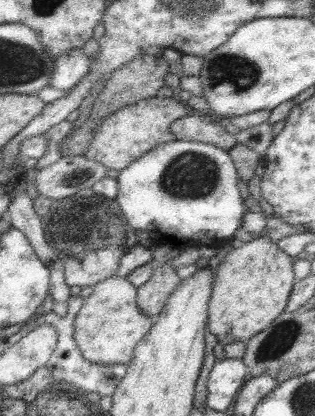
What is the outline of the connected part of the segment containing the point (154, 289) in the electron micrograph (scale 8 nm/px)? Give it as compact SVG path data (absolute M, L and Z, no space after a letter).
M169 260L156 264L149 280L136 287L137 309L149 318L159 315L167 302L168 294L172 293L181 281L174 269L168 264Z

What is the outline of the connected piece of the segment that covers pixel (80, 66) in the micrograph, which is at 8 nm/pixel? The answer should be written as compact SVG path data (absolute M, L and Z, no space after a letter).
M81 46L61 54L54 59L48 86L57 90L69 90L83 78L84 74L87 74L89 63L90 58L83 55Z

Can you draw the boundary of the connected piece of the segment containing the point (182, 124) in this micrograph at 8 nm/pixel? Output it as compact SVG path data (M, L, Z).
M210 114L182 116L173 121L169 128L177 140L208 142L226 151L238 143L234 134L227 133L221 122Z

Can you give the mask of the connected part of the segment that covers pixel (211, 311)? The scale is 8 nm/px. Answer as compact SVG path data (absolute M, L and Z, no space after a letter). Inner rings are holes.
M266 237L237 243L217 265L207 305L206 330L219 344L249 340L284 312L294 282L292 258Z

